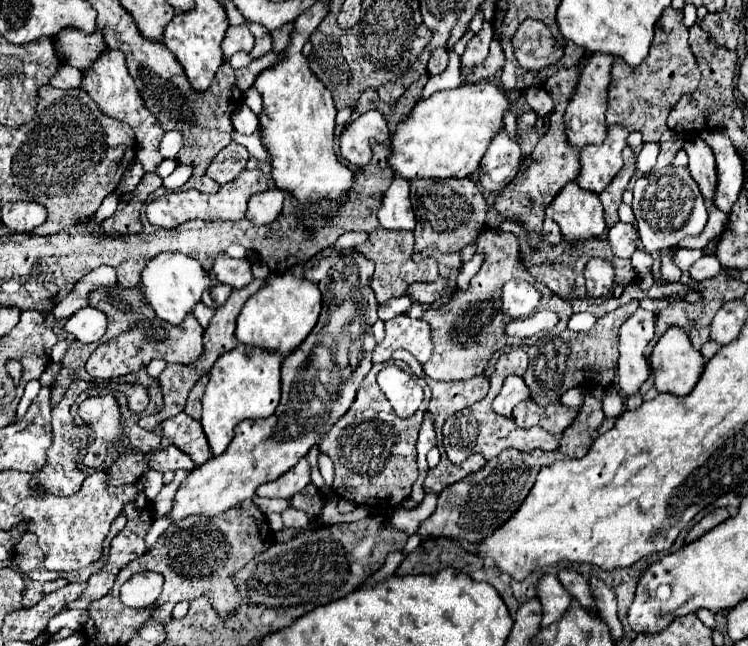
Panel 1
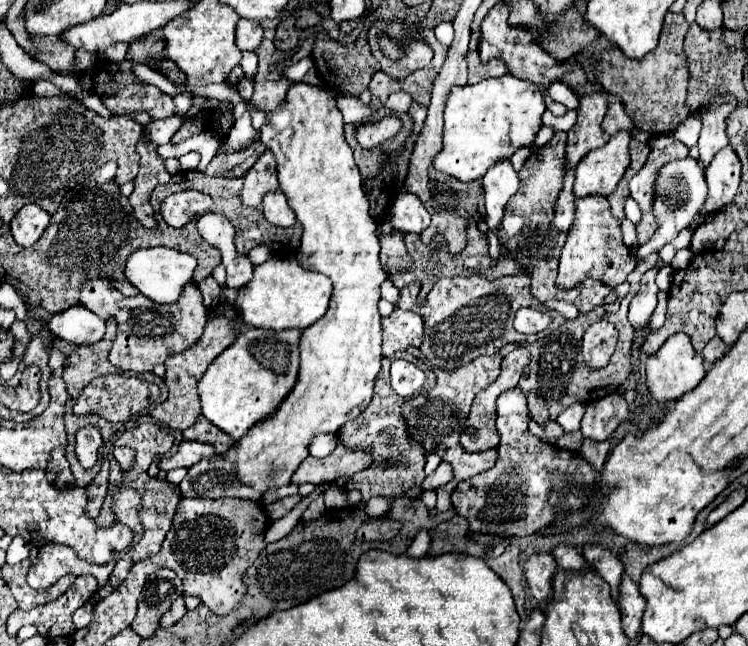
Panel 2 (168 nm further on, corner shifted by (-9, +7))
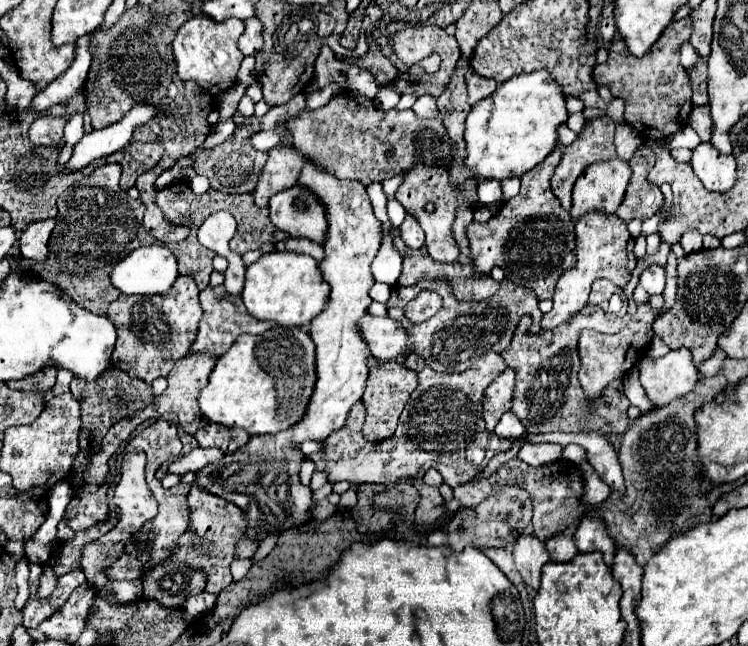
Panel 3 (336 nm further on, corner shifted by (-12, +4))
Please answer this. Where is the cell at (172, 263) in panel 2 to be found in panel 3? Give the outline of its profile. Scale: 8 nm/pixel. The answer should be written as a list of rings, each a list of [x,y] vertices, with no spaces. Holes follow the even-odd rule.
[[[150,245],[132,251],[112,269],[112,283],[128,295],[164,295],[178,277],[178,263],[164,245]]]

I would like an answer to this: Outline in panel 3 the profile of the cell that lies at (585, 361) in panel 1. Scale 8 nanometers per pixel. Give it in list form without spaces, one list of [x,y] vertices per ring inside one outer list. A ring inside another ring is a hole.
[[[584,309],[576,313],[570,323],[564,323],[552,331],[542,331],[540,335],[530,335],[526,331],[516,331],[510,347],[502,353],[508,367],[516,371],[516,387],[512,411],[524,423],[528,433],[580,433],[580,431],[604,431],[606,435],[622,435],[628,429],[628,407],[630,401],[624,395],[622,379],[614,379],[600,397],[594,401],[586,399],[580,381],[580,357],[578,357],[578,339],[584,327],[592,327],[590,315],[584,315]]]

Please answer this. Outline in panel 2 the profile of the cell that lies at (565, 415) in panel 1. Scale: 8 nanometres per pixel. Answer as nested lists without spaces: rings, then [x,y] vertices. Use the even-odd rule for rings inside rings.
[[[533,420],[529,422],[529,432],[537,436],[545,444],[557,444],[557,440],[563,436],[563,428],[557,422],[547,422],[545,426],[537,426]]]

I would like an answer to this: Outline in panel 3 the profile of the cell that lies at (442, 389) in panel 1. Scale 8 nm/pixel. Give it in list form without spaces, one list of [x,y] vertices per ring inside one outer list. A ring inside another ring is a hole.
[[[486,351],[476,361],[478,367],[472,367],[464,373],[436,373],[416,353],[410,353],[404,363],[420,377],[418,389],[408,401],[408,421],[398,421],[398,429],[390,439],[370,443],[360,433],[362,417],[350,415],[348,423],[326,439],[326,453],[310,457],[316,469],[328,475],[330,483],[396,483],[406,477],[424,477],[424,473],[434,467],[442,473],[446,485],[458,487],[480,473],[492,455],[512,447],[514,441],[500,439],[496,433],[488,433],[482,421],[484,391],[506,369],[500,353]],[[474,453],[482,453],[482,461],[474,461]]]

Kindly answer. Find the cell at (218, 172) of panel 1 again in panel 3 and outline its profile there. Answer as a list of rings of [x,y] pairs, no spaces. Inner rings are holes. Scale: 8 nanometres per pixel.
[[[232,145],[228,149],[228,155],[224,153],[224,149],[212,149],[208,157],[198,155],[194,169],[196,173],[206,175],[212,189],[216,191],[248,193],[256,187],[266,157],[268,155],[262,151],[244,145]]]

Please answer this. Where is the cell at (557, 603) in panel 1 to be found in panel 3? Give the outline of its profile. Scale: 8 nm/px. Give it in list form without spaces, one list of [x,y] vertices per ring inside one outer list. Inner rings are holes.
[[[522,535],[514,545],[514,561],[524,583],[532,589],[538,589],[542,567],[550,561],[544,543],[532,535]]]

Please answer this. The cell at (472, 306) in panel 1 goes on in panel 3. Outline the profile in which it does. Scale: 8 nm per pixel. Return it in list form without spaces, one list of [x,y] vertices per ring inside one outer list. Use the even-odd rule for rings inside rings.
[[[446,277],[420,279],[416,285],[410,285],[410,287],[392,287],[392,295],[386,305],[388,305],[388,315],[396,317],[404,325],[404,329],[408,329],[414,351],[422,355],[434,371],[446,371],[446,373],[460,373],[470,369],[472,361],[476,361],[486,351],[502,353],[512,341],[518,319],[524,313],[540,313],[536,293],[508,279],[502,281],[502,287],[496,295],[484,301],[458,301]],[[422,289],[436,291],[438,295],[442,295],[444,303],[442,303],[442,309],[434,317],[430,317],[424,323],[412,325],[412,321],[404,319],[404,307],[406,307],[406,301],[416,297],[416,291],[422,291]]]

